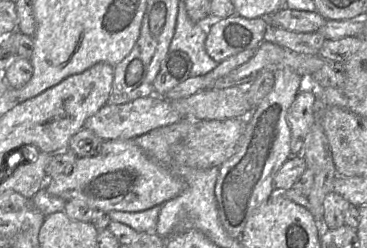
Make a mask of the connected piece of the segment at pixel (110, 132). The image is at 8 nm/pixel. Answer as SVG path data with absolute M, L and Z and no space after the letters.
M153 95L125 104L113 105L107 103L85 121L83 128L93 131L103 141L126 140L139 137L154 129L168 126L184 119L173 108L169 100Z

